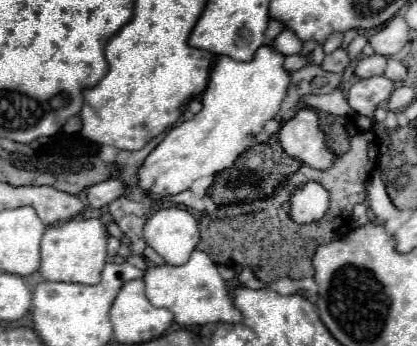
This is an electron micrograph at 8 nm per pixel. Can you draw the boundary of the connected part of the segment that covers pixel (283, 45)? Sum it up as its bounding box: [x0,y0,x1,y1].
[269,30,301,56]

